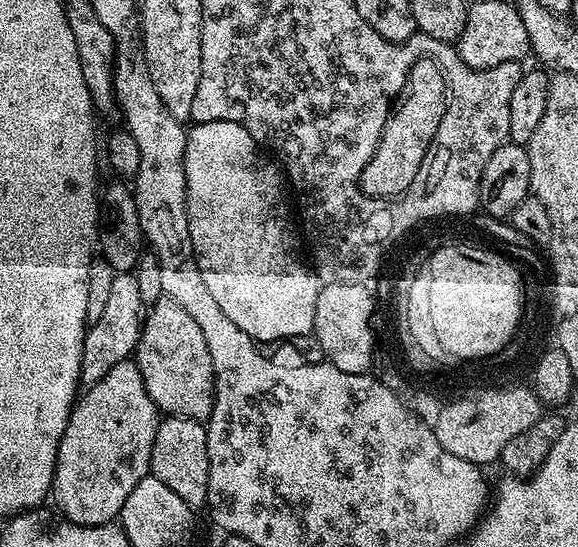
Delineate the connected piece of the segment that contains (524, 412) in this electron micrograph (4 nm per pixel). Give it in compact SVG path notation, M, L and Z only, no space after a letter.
M530 387L481 388L475 396L456 405L440 408L433 429L438 443L447 452L475 465L486 466L485 464L497 462L502 457L505 445L510 440L534 427L542 419L542 412L545 412L545 408Z

